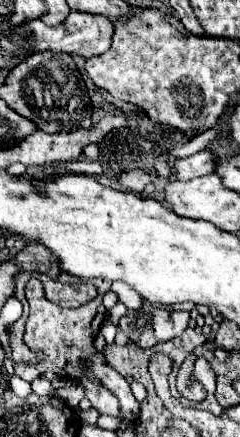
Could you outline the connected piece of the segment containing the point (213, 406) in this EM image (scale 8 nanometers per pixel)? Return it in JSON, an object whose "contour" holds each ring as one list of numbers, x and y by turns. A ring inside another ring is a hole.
{"contour":[[211,392,211,398,206,397,203,402,196,404,195,407,210,411,216,416,221,416,224,412,224,408,219,404,213,392]]}

